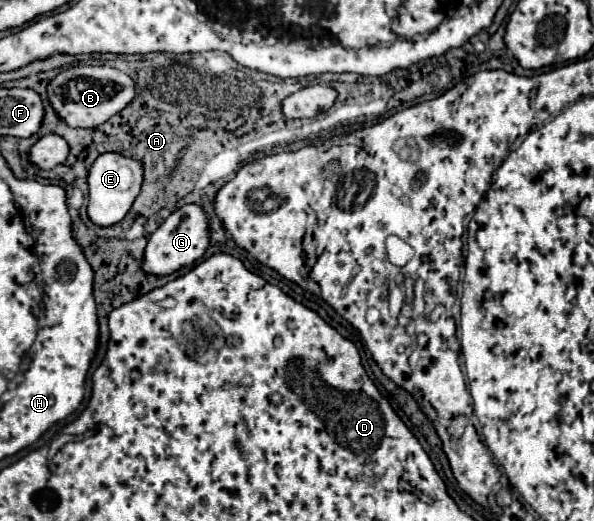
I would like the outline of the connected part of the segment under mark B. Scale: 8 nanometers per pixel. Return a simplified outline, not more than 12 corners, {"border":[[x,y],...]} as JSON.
{"border":[[71,67],[47,87],[71,127],[95,129],[135,99],[115,67]]}

